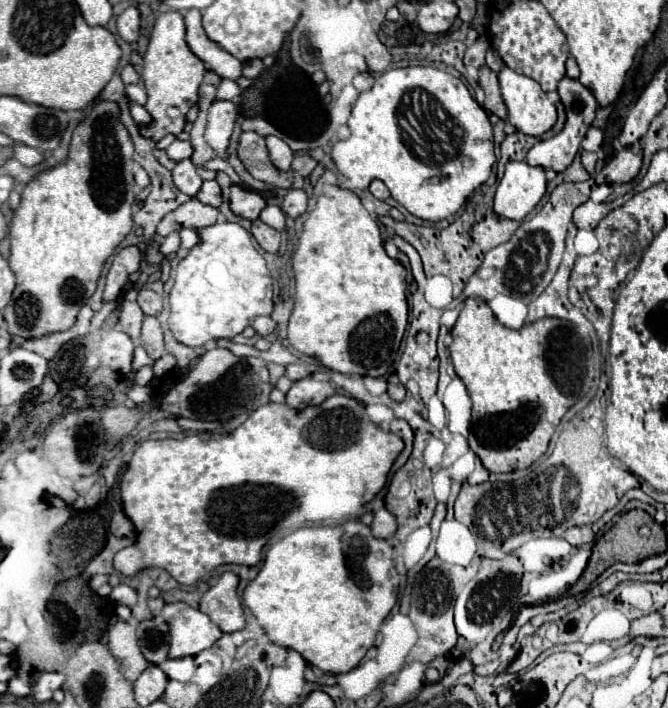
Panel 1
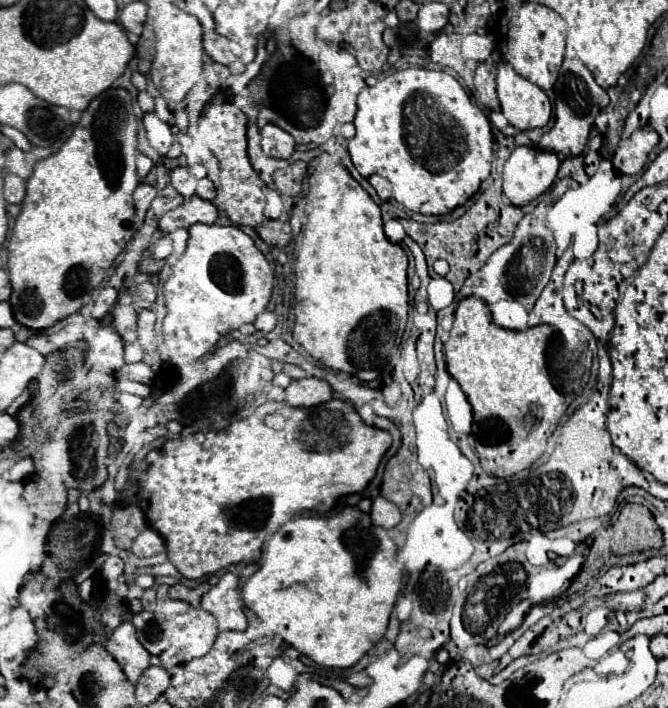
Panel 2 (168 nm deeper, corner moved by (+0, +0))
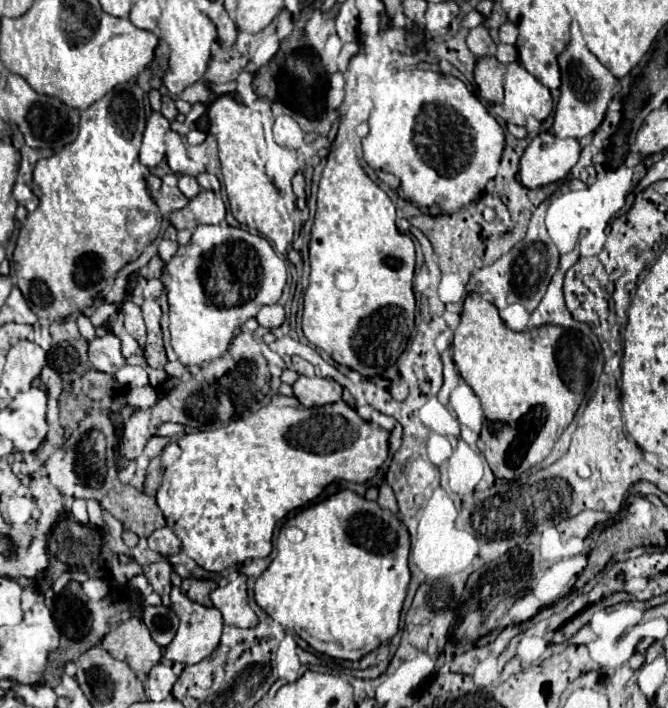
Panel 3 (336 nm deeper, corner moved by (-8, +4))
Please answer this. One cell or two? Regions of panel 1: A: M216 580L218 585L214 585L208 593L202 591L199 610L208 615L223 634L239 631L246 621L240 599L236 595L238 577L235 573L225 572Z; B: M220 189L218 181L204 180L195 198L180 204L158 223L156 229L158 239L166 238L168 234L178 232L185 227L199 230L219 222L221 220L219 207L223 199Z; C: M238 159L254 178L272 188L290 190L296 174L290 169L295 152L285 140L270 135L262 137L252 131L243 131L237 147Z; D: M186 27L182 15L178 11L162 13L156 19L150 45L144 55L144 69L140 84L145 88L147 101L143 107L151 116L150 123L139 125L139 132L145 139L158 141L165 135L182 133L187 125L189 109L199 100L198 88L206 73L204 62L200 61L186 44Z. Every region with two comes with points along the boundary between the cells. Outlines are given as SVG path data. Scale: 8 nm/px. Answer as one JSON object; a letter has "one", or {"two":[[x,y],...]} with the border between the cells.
{"A":"one","B":{"two":[[194,198],[206,204],[218,209]]},"C":{"two":[[265,138],[269,161],[278,170],[290,170]]},"D":"one"}

